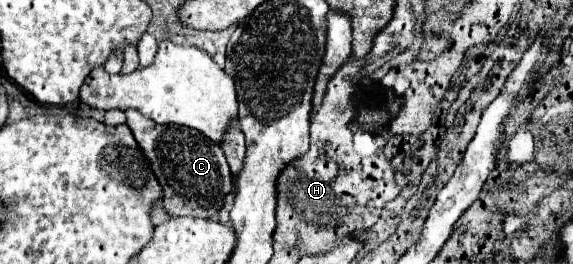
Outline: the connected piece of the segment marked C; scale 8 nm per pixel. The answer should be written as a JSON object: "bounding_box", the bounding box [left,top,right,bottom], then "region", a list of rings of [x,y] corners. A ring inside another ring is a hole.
{"bounding_box":[125,108,233,218],"region":[[[135,108],[125,110],[125,114],[127,126],[131,128],[137,144],[145,152],[159,184],[165,190],[163,208],[173,216],[209,218],[217,214],[223,198],[233,190],[231,170],[221,146],[187,126],[159,126]]]}

